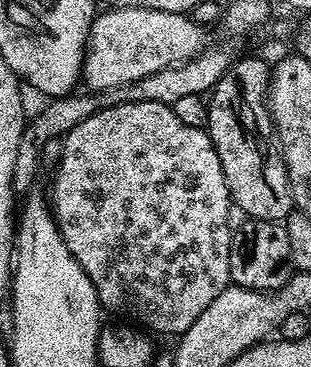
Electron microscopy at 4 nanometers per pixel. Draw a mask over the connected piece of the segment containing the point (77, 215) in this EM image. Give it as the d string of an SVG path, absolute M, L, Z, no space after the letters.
M124 102L118 103L114 107L104 108L102 111L96 112L94 116L90 116L82 123L76 124L67 131L60 142L60 153L57 155L58 171L54 174L54 191L49 191L48 198L52 203L54 212L54 221L57 222L60 232L64 236L64 242L68 244L68 248L72 252L72 256L76 256L76 260L80 264L80 268L84 268L84 272L88 272L88 276L92 280L92 284L98 293L98 301L102 303L107 311L115 310L118 314L127 314L139 327L145 328L147 331L158 334L173 334L179 336L186 329L191 328L192 324L199 319L200 314L208 308L208 304L212 304L212 300L216 300L216 296L220 296L220 292L224 292L227 286L231 285L230 280L230 240L232 237L232 222L230 226L230 210L232 211L232 203L230 201L230 189L224 180L224 168L220 164L220 156L215 152L214 145L210 139L210 135L206 133L203 127L189 127L188 124L180 122L180 117L176 116L173 105L166 105L162 102Z

